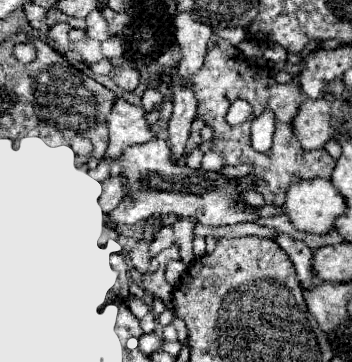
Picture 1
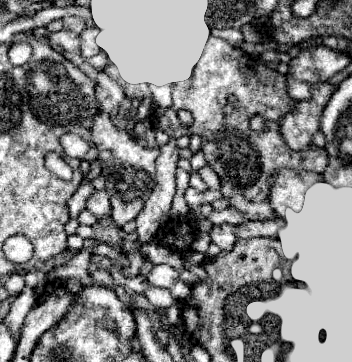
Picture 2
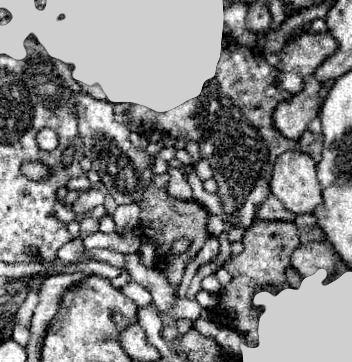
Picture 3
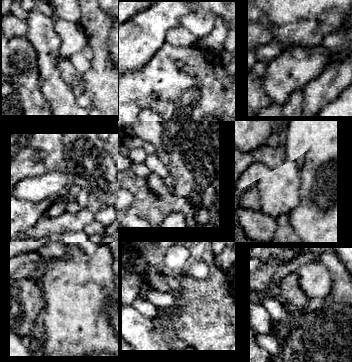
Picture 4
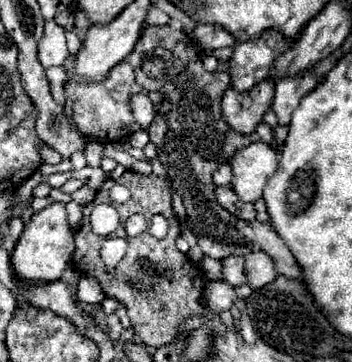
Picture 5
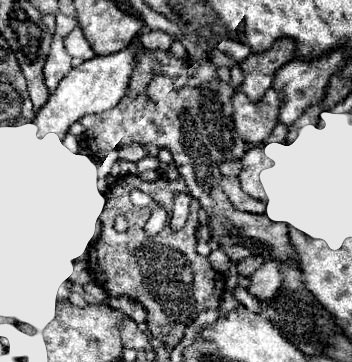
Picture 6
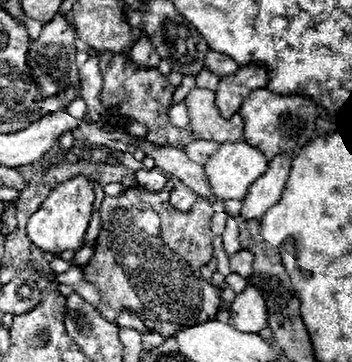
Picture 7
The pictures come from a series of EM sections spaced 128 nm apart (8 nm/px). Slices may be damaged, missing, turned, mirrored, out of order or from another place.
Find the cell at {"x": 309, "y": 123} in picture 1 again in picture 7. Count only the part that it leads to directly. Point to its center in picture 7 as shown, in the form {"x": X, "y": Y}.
{"x": 207, "y": 123}

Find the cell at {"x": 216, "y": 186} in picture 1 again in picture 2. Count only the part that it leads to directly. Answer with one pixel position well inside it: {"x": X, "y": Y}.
{"x": 131, "y": 167}

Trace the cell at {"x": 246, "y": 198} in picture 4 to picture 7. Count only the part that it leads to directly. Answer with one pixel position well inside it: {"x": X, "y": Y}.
{"x": 200, "y": 152}

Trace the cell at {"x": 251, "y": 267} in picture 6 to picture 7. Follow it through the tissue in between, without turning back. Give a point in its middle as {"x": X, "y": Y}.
{"x": 242, "y": 262}

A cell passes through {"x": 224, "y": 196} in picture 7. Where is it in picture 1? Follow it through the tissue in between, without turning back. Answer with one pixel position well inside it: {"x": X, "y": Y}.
{"x": 314, "y": 205}

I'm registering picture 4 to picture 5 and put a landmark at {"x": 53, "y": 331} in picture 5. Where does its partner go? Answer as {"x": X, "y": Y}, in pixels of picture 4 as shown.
{"x": 91, "y": 331}

